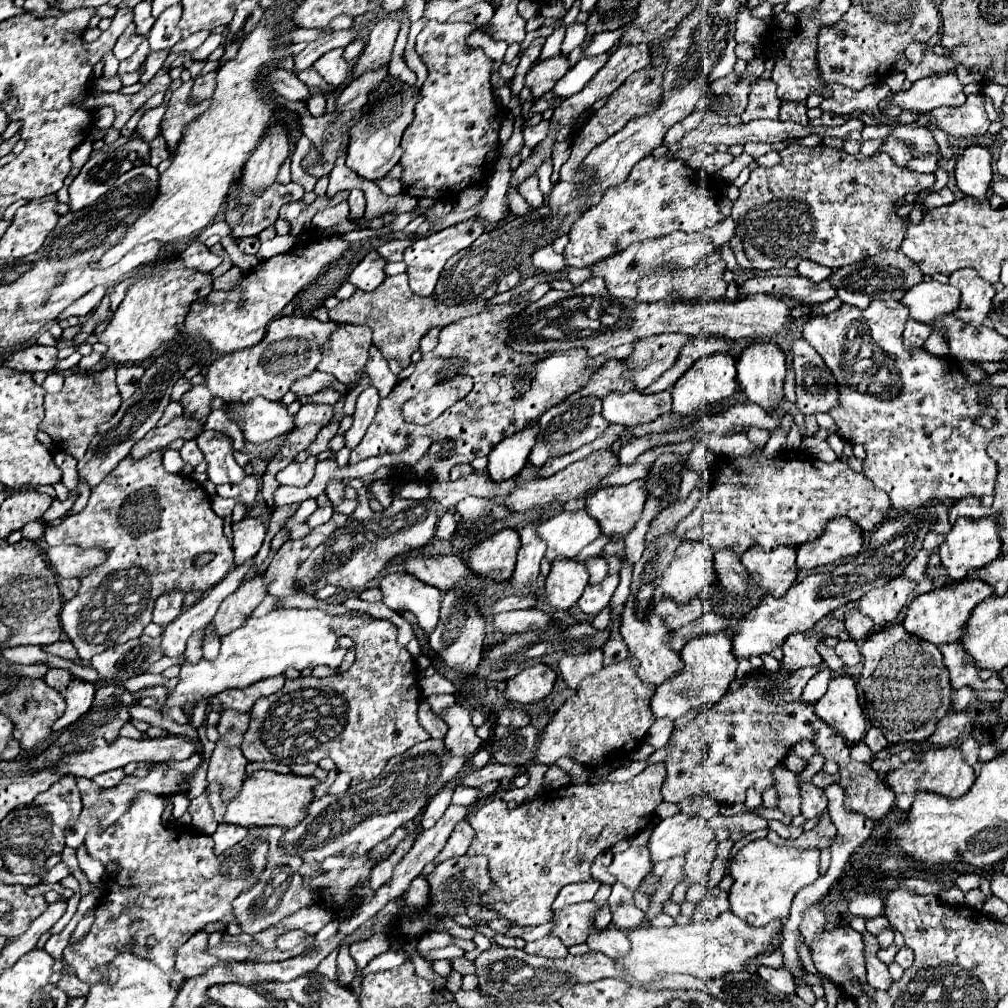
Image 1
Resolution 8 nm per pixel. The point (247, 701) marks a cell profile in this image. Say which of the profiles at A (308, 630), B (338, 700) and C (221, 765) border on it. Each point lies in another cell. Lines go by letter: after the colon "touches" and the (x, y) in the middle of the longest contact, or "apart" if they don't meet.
A: touches (246, 686)
B: touches (268, 695)
C: touches (235, 710)

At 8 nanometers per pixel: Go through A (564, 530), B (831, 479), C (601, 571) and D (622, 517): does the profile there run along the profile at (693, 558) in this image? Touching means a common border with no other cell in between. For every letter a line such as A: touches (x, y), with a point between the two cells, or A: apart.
A: apart
B: touches (707, 544)
C: apart
D: apart

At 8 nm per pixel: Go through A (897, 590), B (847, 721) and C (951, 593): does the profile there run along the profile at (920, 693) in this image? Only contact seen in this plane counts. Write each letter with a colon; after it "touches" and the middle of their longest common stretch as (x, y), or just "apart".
A: touches (885, 627)
B: touches (860, 703)
C: touches (918, 636)

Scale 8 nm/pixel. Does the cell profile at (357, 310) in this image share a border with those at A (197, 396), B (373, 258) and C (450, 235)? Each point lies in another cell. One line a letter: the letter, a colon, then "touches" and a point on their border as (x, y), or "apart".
A: touches (336, 321)
B: touches (373, 289)
C: touches (412, 290)

